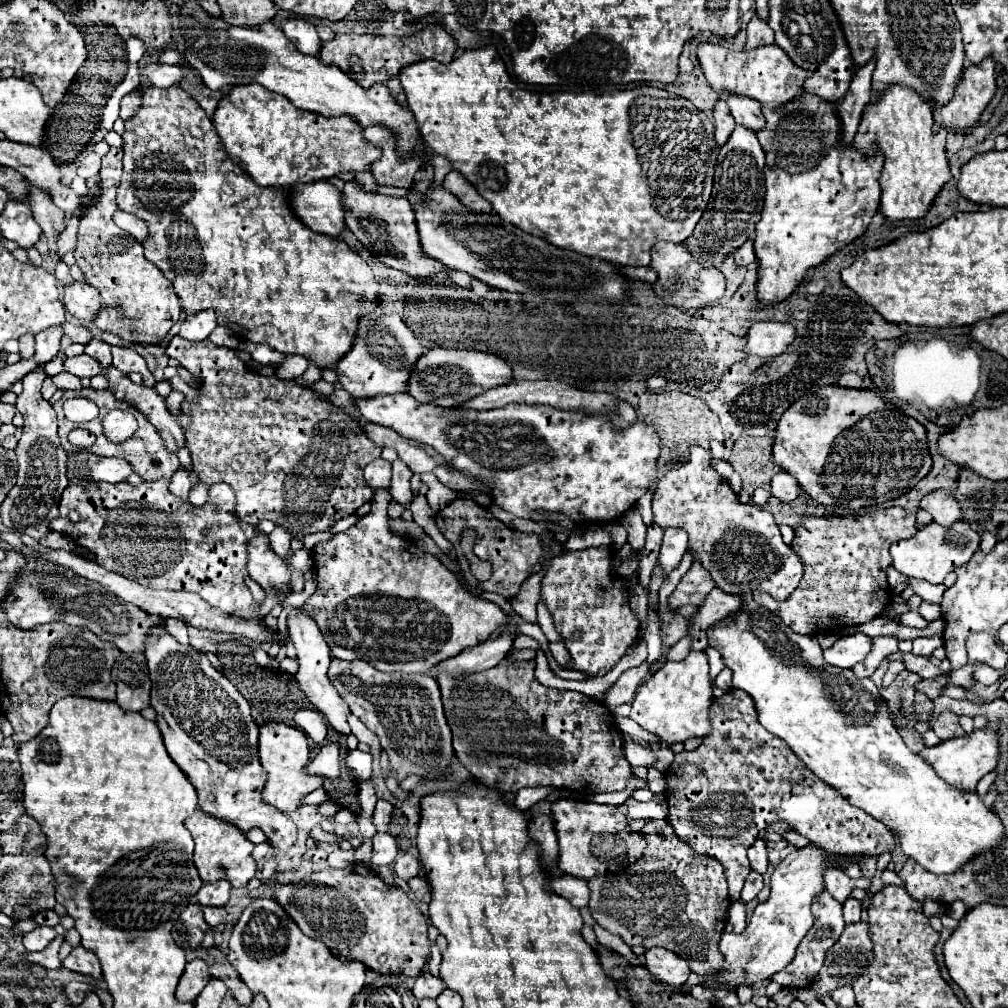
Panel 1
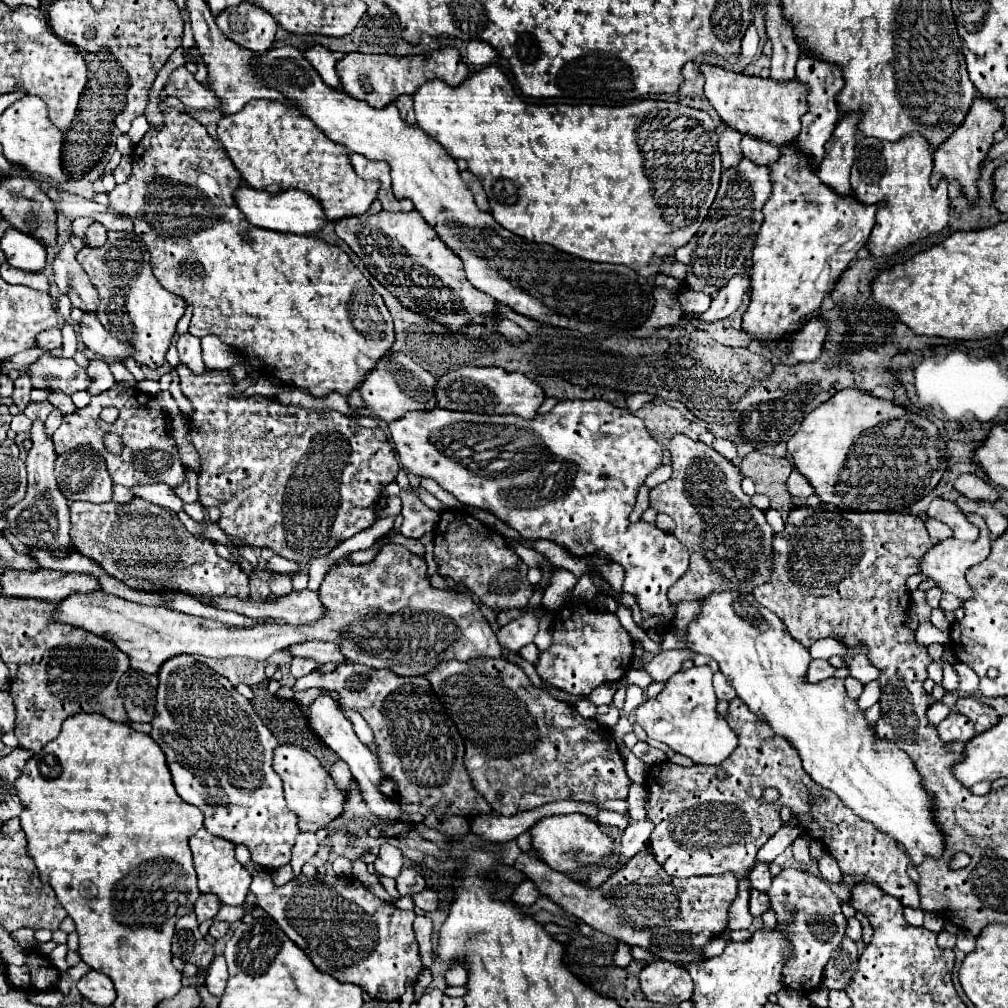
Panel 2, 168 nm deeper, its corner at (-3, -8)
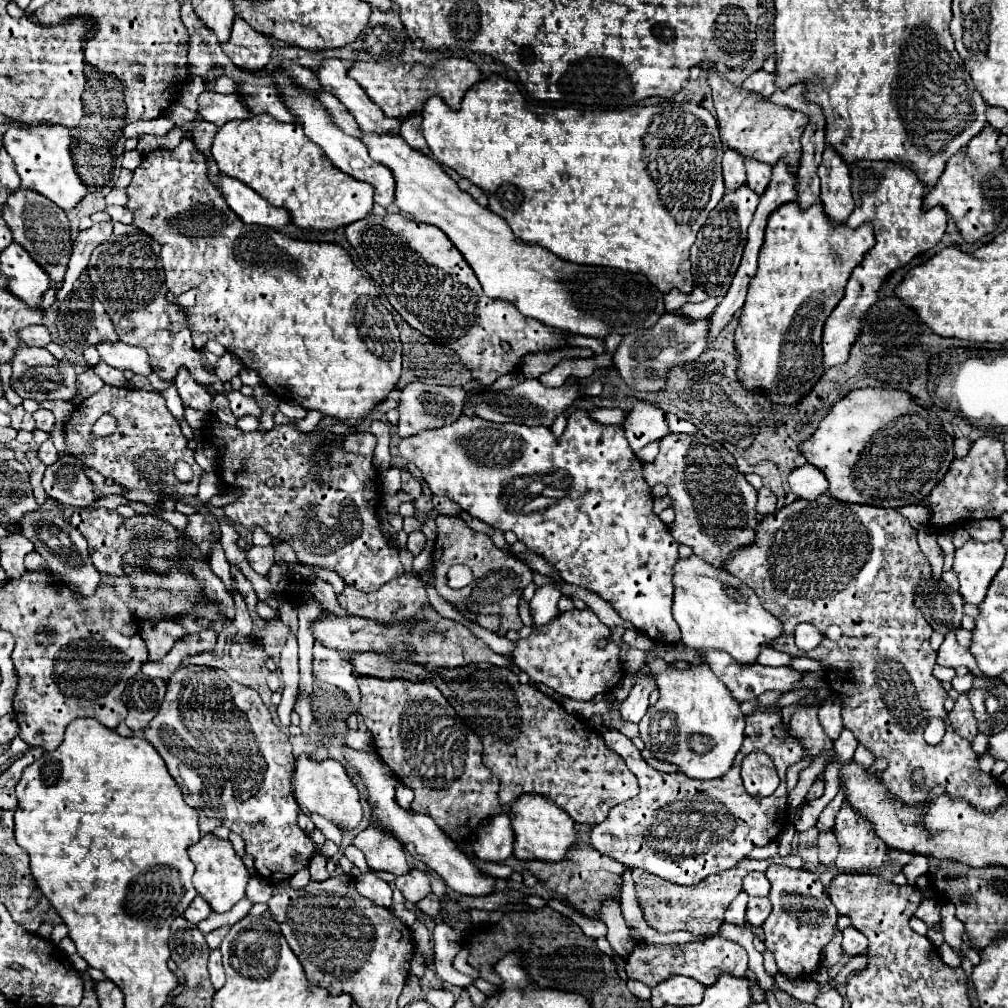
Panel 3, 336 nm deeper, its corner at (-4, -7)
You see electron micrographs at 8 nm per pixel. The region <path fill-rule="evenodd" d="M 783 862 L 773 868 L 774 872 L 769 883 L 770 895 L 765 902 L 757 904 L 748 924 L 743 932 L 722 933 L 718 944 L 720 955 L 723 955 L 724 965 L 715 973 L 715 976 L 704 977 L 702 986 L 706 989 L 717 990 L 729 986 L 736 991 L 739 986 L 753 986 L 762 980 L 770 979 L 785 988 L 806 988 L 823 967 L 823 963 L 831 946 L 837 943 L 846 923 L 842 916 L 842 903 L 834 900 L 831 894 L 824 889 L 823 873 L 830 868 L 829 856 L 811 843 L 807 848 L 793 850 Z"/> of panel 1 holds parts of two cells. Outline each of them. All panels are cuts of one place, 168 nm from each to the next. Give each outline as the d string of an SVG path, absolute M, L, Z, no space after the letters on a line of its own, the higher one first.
M811 843L807 848L793 850L783 862L773 868L774 872L769 883L770 895L765 902L757 904L743 932L722 933L718 944L720 955L723 955L724 965L715 976L704 977L702 986L717 990L729 986L736 991L739 986L753 986L762 980L771 979L776 972L787 967L799 943L814 923L811 905L815 896L824 890L823 873L830 868L829 856Z
M825 889L815 896L811 905L811 913L813 913L814 923L811 925L811 929L807 931L803 940L799 943L793 961L791 961L787 967L783 968L782 971L776 972L770 979L782 987L798 989L811 986L812 981L823 967L826 953L831 946L837 943L837 940L841 937L841 933L846 926L845 919L842 916L842 903L839 903L838 900L834 900L831 894Z

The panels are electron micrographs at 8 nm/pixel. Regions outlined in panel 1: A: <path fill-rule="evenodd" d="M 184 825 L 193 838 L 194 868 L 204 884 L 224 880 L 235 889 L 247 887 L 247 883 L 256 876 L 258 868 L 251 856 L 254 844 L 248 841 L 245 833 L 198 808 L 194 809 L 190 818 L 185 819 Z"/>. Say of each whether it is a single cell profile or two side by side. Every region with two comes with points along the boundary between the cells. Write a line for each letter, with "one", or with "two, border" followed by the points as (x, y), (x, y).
A: one

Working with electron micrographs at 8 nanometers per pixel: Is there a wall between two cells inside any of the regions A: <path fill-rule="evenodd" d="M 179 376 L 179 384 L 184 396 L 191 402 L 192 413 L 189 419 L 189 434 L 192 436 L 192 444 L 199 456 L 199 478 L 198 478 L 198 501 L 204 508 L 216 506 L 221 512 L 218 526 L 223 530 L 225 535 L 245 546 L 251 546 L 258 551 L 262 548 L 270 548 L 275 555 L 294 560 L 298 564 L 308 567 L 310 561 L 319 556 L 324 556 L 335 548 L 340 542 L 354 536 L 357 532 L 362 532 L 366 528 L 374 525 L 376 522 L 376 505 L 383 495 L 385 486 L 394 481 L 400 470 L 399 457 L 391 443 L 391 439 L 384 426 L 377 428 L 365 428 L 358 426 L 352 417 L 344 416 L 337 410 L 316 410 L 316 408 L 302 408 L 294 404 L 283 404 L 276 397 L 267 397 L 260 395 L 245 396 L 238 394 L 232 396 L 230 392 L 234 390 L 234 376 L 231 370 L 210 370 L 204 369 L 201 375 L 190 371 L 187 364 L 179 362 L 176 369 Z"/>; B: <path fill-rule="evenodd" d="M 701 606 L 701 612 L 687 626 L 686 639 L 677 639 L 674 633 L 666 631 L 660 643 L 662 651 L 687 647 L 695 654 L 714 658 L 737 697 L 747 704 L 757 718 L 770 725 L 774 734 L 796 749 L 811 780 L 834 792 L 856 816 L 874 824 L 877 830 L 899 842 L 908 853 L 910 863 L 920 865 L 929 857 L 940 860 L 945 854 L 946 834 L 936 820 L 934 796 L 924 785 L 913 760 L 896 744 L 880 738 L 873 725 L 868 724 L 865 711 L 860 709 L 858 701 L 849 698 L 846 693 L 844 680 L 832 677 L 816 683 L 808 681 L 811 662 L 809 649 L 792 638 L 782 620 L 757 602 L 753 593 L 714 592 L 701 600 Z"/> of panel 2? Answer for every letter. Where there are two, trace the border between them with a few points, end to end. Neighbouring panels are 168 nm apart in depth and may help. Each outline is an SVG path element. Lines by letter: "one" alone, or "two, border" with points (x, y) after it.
A: one
B: one

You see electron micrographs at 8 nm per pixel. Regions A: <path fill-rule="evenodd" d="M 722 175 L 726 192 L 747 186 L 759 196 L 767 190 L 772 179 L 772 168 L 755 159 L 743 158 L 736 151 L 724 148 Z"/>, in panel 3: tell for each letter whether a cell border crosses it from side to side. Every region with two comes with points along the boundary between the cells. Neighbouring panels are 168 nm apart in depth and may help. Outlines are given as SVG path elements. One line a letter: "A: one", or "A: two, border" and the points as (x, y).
A: two, border (744, 158), (745, 172), (746, 185)

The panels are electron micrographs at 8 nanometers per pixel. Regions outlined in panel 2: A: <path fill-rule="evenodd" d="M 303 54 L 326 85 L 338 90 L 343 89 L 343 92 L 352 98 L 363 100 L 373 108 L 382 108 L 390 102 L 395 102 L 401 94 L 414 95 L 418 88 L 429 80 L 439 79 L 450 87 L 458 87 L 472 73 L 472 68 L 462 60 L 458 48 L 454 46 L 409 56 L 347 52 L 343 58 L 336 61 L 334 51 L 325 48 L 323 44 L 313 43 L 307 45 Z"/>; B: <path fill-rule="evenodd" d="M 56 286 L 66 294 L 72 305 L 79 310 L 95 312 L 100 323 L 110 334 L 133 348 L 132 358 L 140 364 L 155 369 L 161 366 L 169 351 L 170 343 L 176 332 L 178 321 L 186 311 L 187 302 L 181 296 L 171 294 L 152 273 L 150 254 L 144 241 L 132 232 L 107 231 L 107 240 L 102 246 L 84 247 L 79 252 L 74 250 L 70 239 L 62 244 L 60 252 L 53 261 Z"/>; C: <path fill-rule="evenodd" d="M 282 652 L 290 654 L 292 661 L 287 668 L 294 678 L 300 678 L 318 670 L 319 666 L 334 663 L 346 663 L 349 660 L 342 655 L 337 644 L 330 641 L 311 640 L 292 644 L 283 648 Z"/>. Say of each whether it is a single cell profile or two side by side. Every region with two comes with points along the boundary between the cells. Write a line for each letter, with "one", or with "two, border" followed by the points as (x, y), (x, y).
A: two, border (336, 61), (334, 67), (341, 88)
B: two, border (77, 252), (77, 262), (95, 287), (98, 295), (96, 311)
C: two, border (293, 659), (312, 659), (318, 667)

